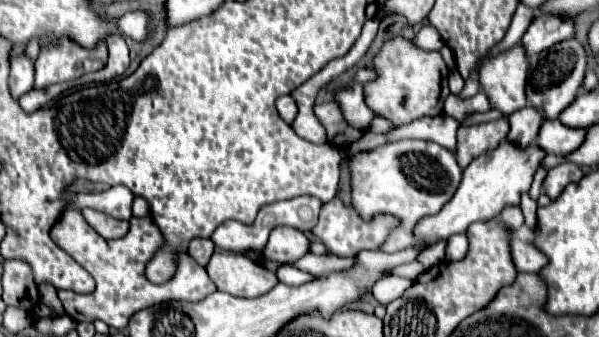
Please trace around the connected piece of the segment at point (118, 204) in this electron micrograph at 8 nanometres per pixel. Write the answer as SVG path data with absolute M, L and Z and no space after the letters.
M113 186L105 192L99 194L73 194L67 192L65 198L69 200L69 206L81 206L81 208L95 208L101 210L113 218L123 218L129 220L131 218L131 202L133 202L133 194L129 188L125 186Z

